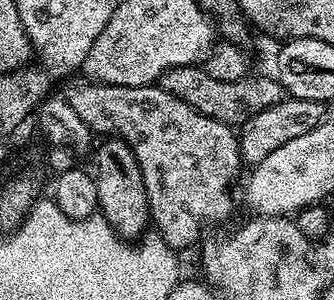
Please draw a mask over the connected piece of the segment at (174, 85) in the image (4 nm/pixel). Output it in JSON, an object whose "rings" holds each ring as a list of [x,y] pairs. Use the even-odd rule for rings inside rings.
{"rings":[[[188,65],[165,72],[160,86],[165,92],[180,98],[180,102],[188,102],[188,106],[208,118],[216,118],[231,126],[241,126],[248,122],[248,118],[260,114],[260,110],[268,110],[268,106],[276,106],[284,98],[283,86],[277,78],[273,75],[254,75],[247,75],[245,80],[236,82],[220,82],[220,78],[212,78],[205,67]]]}

